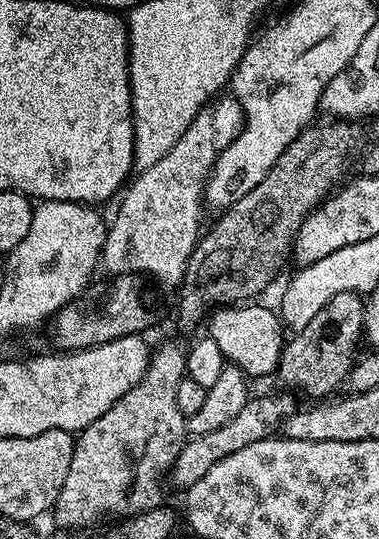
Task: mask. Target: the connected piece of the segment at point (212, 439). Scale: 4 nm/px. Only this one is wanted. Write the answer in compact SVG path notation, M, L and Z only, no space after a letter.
M284 393L282 395L284 396L251 396L245 407L242 407L241 411L238 411L238 414L234 415L234 418L230 419L225 426L220 427L217 431L210 431L207 435L189 438L171 467L171 484L173 481L181 489L187 489L194 483L198 483L198 479L202 479L202 476L210 471L214 463L221 462L226 456L242 450L243 447L248 447L250 443L260 442L266 437L273 436L273 433L283 424L284 419L296 412L298 408L293 394Z

